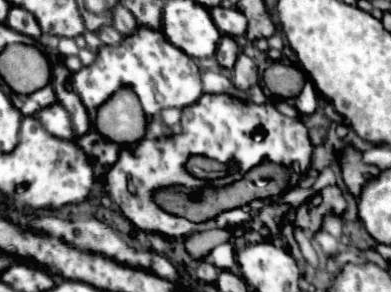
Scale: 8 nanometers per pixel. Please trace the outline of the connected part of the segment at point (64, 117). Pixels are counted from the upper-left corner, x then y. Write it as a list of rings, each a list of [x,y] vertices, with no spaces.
[[[56,102],[52,106],[46,106],[42,110],[36,112],[36,118],[40,120],[40,124],[54,136],[64,138],[64,140],[72,140],[74,138],[74,128],[72,128],[72,120],[68,116],[68,112]]]

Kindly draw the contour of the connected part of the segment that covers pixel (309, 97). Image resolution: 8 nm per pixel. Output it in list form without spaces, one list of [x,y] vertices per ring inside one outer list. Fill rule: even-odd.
[[[308,80],[306,82],[306,86],[302,88],[302,92],[300,92],[300,96],[296,96],[296,100],[294,100],[294,106],[296,106],[296,110],[300,112],[300,114],[314,114],[314,110],[316,110],[316,106],[318,106],[318,100],[316,100],[316,88],[314,88],[314,84]]]

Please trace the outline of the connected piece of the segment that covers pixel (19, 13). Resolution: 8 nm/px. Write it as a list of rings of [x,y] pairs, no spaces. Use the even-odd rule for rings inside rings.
[[[12,6],[12,8],[10,8],[10,14],[8,14],[8,22],[6,22],[6,24],[8,24],[12,30],[22,32],[22,34],[26,34],[26,36],[30,36],[30,38],[36,38],[36,40],[38,40],[40,34],[42,34],[36,18],[34,18],[30,12],[26,12],[26,10],[18,8],[18,6]]]

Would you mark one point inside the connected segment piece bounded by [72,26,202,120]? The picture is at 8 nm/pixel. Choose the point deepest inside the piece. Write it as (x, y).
(162, 76)

